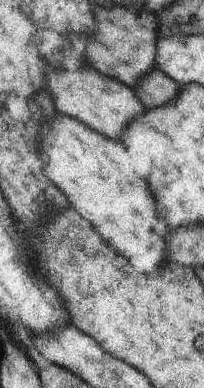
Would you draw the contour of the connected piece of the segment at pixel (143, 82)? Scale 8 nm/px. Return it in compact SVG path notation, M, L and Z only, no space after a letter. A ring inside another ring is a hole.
M154 67L137 79L137 84L131 89L139 102L148 109L170 101L181 85Z

